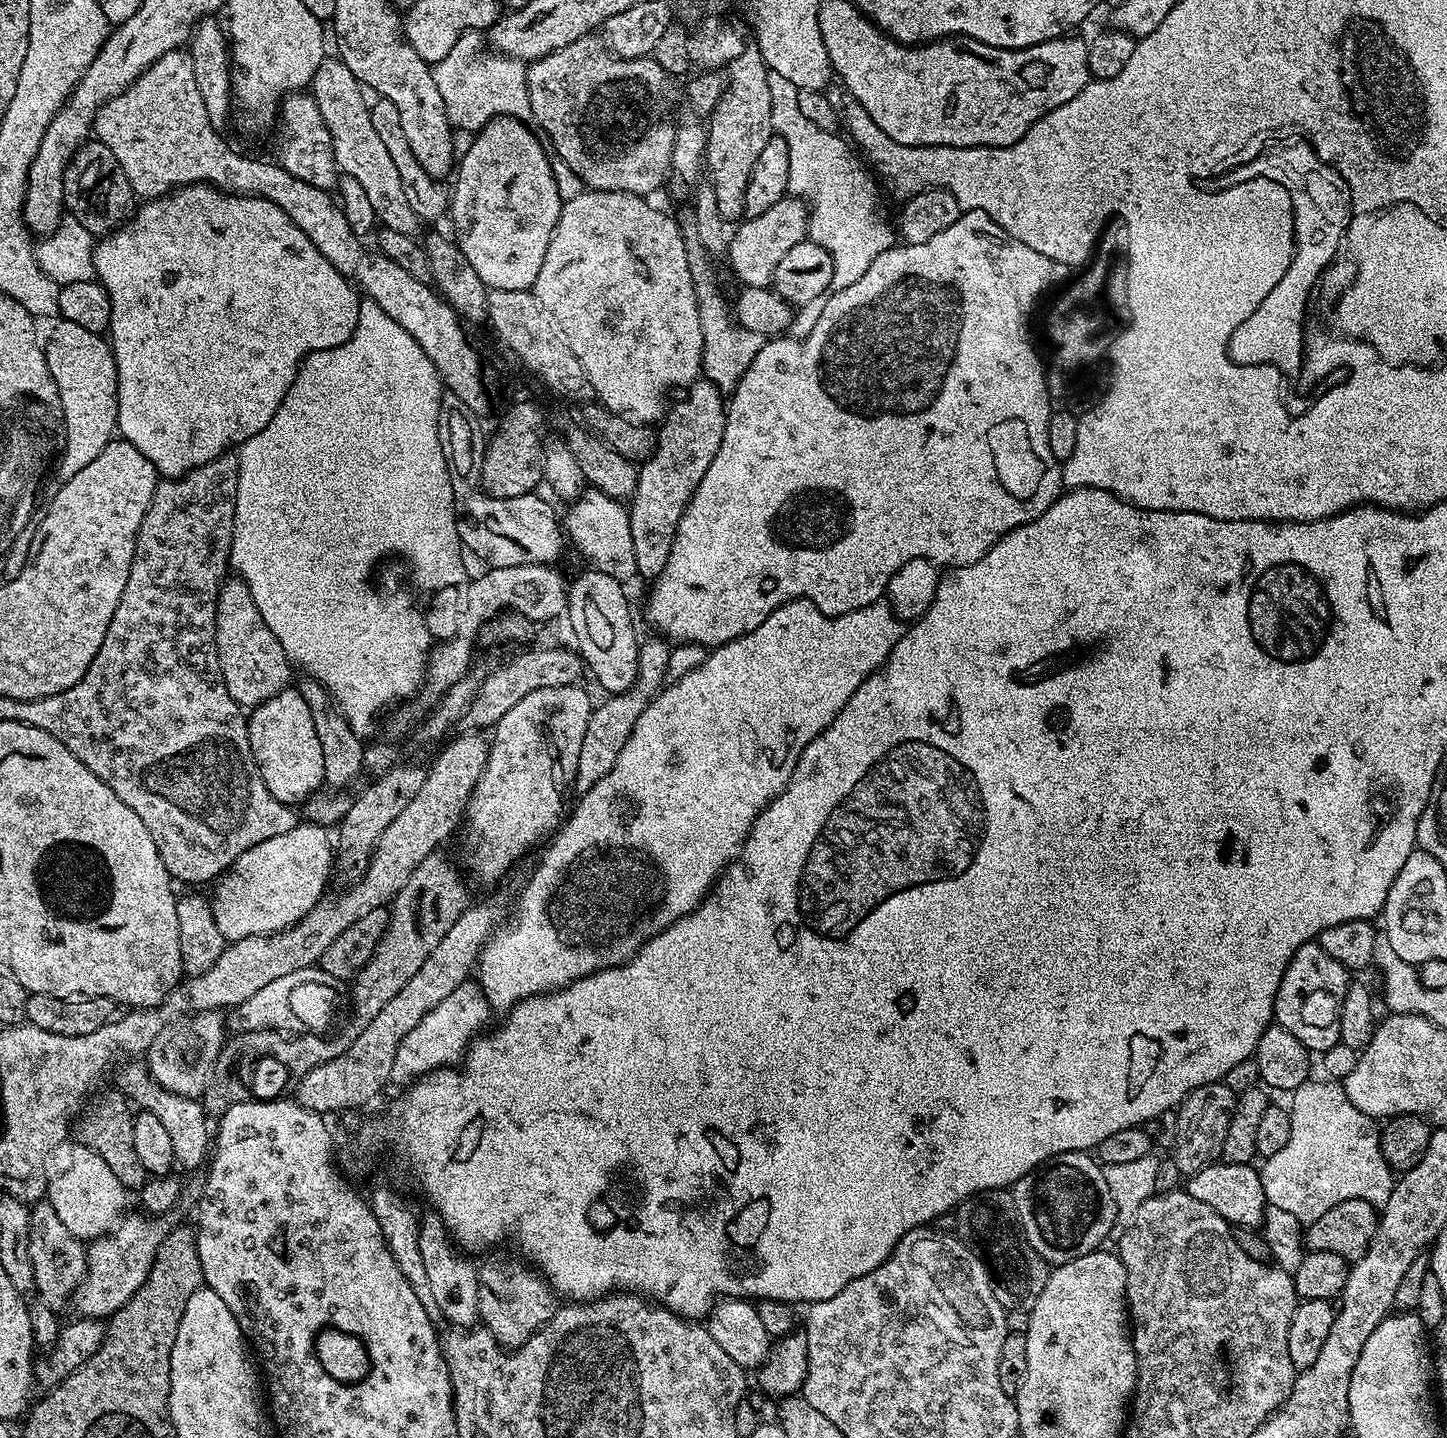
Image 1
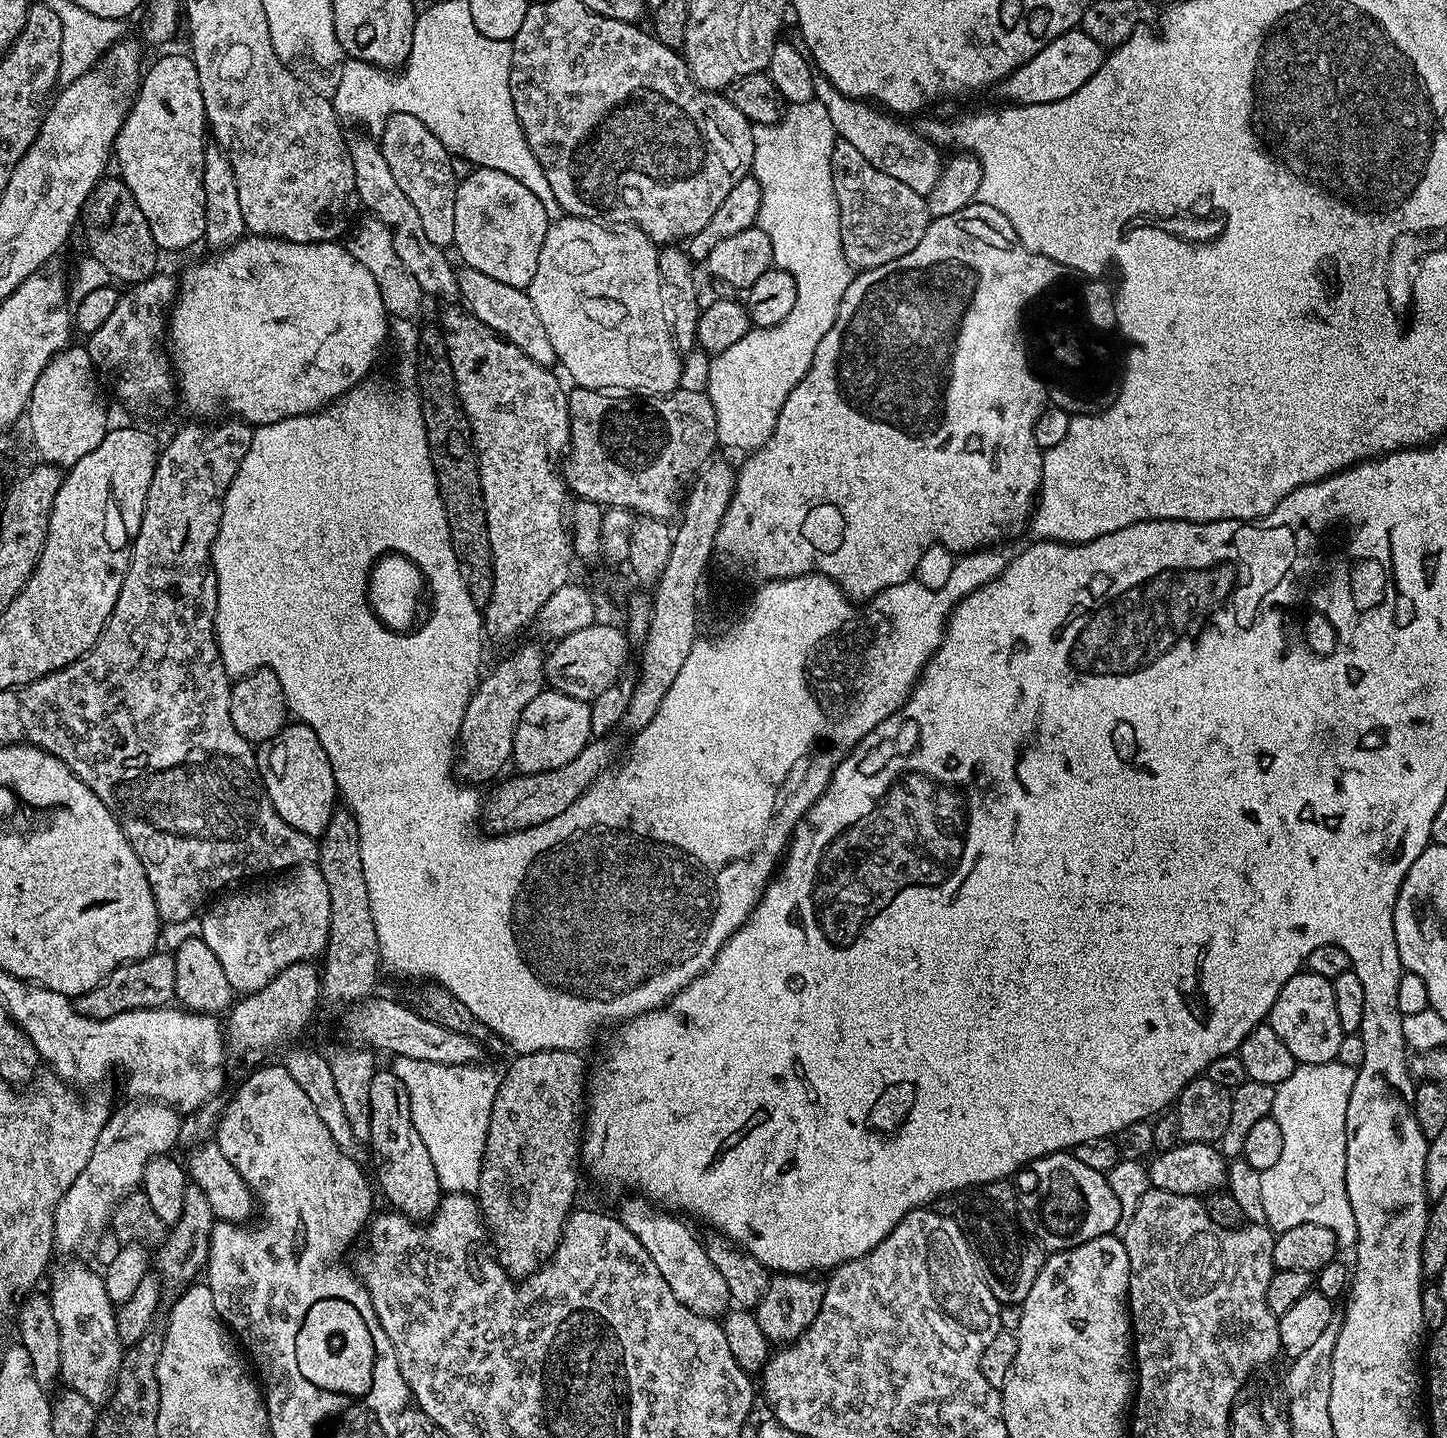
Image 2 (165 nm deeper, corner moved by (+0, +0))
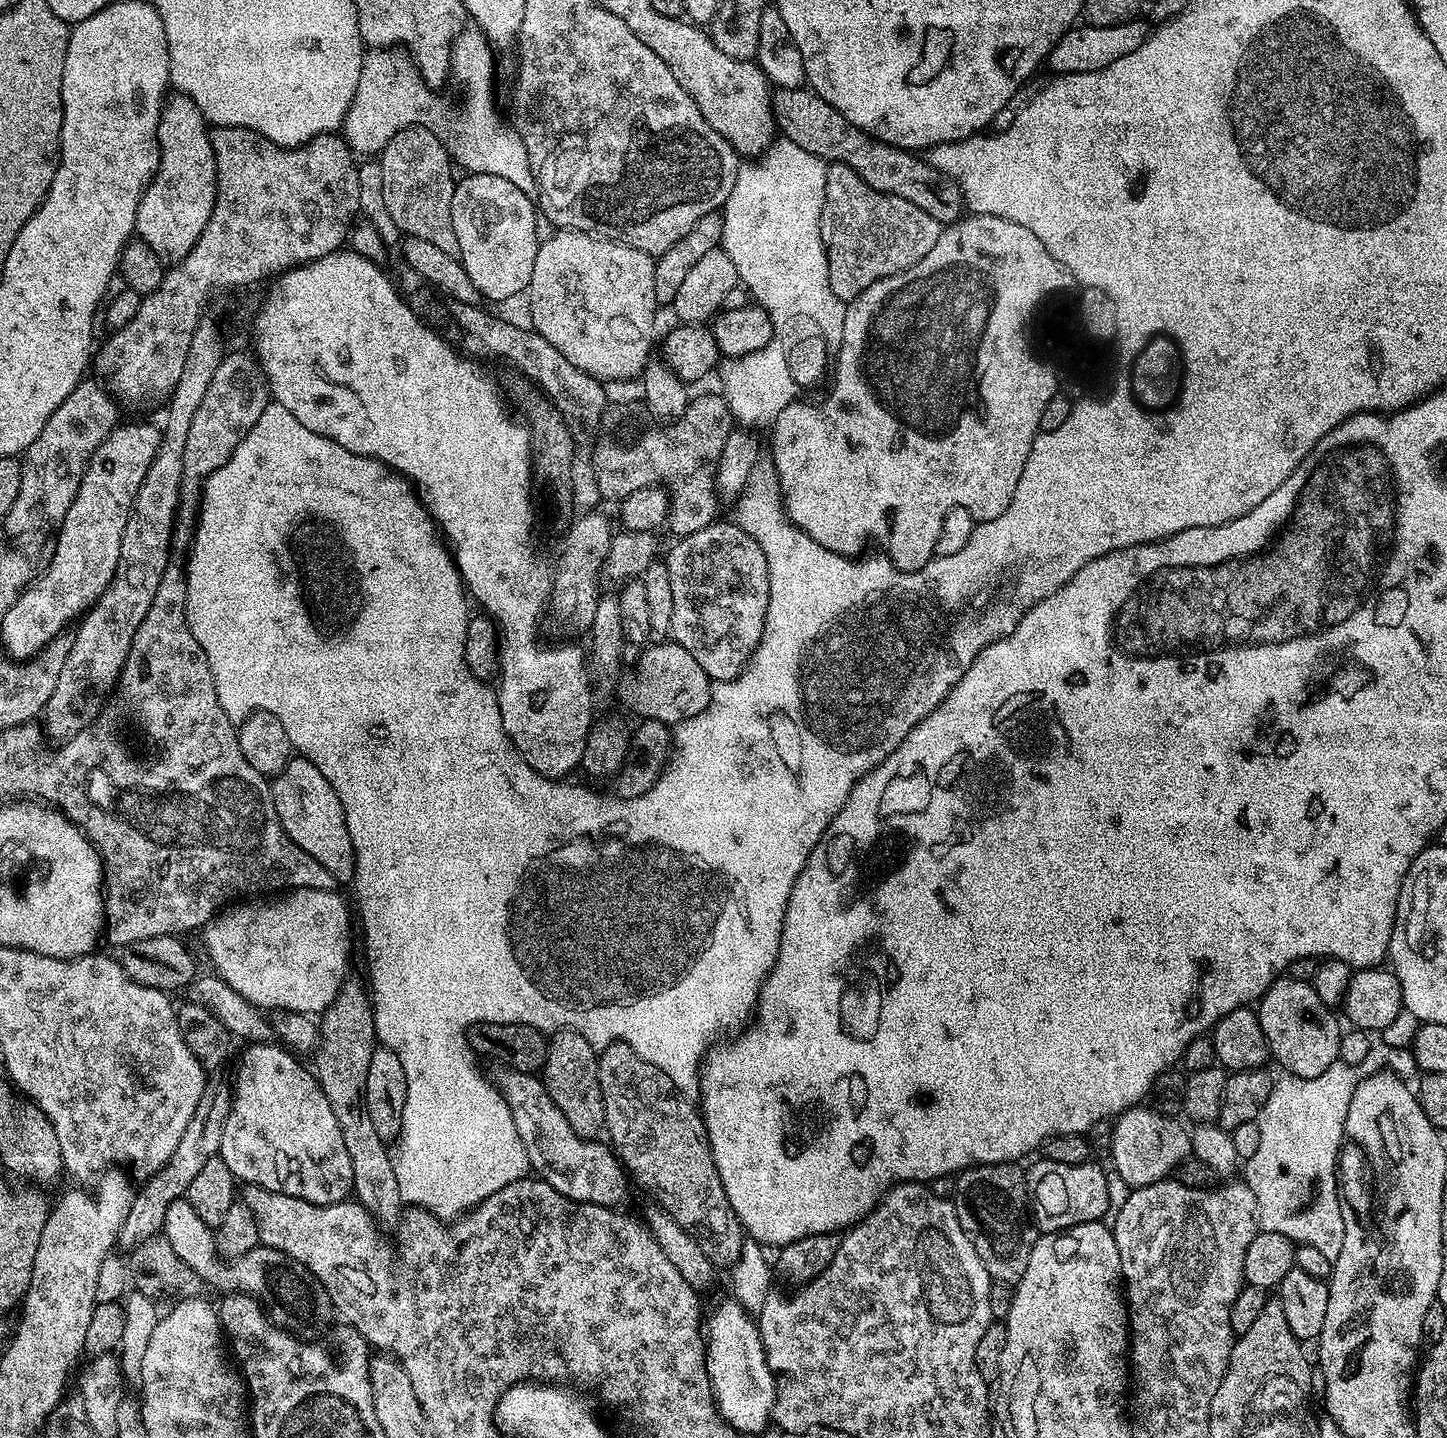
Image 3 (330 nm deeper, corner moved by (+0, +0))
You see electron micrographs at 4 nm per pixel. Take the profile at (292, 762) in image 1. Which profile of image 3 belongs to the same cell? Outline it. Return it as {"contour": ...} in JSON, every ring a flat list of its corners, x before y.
{"contour":[[303,758,289,760,280,775,271,781,274,810,278,810,278,818,286,830,286,834,310,858,314,858,337,882,351,881,356,874,356,855,354,842,350,838,350,830,346,826,346,814,342,810,342,802,338,802,338,794,326,778,322,778,322,770,314,766,314,762]]}

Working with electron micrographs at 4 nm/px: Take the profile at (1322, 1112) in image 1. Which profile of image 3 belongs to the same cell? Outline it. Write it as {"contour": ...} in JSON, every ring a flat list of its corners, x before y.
{"contour":[[1372,1046,1366,1058,1360,1065,1348,1065,1341,1062,1331,1064,1326,1070,1322,1070,1322,1074,1318,1074,1318,1078,1298,1078,1297,1076,1281,1075,1281,1080,1277,1079,1270,1090,1270,1098,1266,1098,1266,1106,1262,1106,1260,1116,1256,1121,1258,1126,1258,1150,1254,1153,1254,1158,1243,1161,1242,1172,1244,1168,1243,1183,1250,1186,1250,1190,1254,1190,1254,1198,1258,1202,1258,1224,1263,1231,1273,1232,1274,1234,1282,1234,1286,1238,1290,1238,1297,1245,1309,1244,1319,1249,1320,1253,1326,1254,1328,1259,1333,1262,1338,1258,1338,1254,1342,1254,1342,1238,1344,1237,1344,1227,1342,1226,1342,1210,1340,1209,1340,1199,1338,1198,1338,1161,1340,1159,1340,1150,1344,1143,1344,1127,1346,1126,1346,1114,1350,1110,1350,1098,1354,1098,1354,1090,1358,1086,1360,1080,1364,1080,1367,1076,1377,1071,1378,1066,1396,1066,1392,1064,1412,1064,1411,1051,1391,1052,1388,1048,1378,1048]]}

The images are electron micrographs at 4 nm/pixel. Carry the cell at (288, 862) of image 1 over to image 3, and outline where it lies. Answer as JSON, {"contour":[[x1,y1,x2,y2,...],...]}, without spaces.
{"contour":[[294,888,267,898,248,898,217,912,202,929,217,975,255,1008,323,1014,349,979,348,963,352,960,354,916,348,913,348,904,338,893]]}

